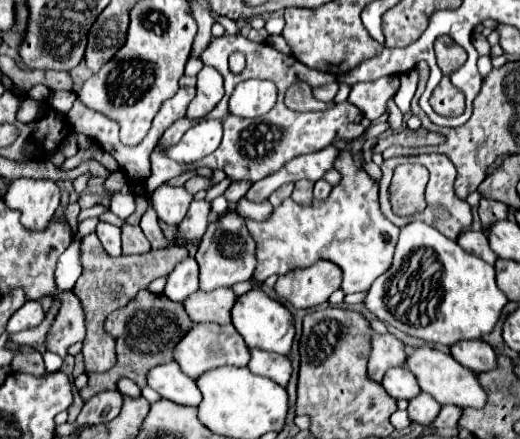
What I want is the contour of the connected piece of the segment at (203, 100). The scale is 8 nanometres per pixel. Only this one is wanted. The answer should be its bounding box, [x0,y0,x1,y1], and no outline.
[186,66,224,118]

